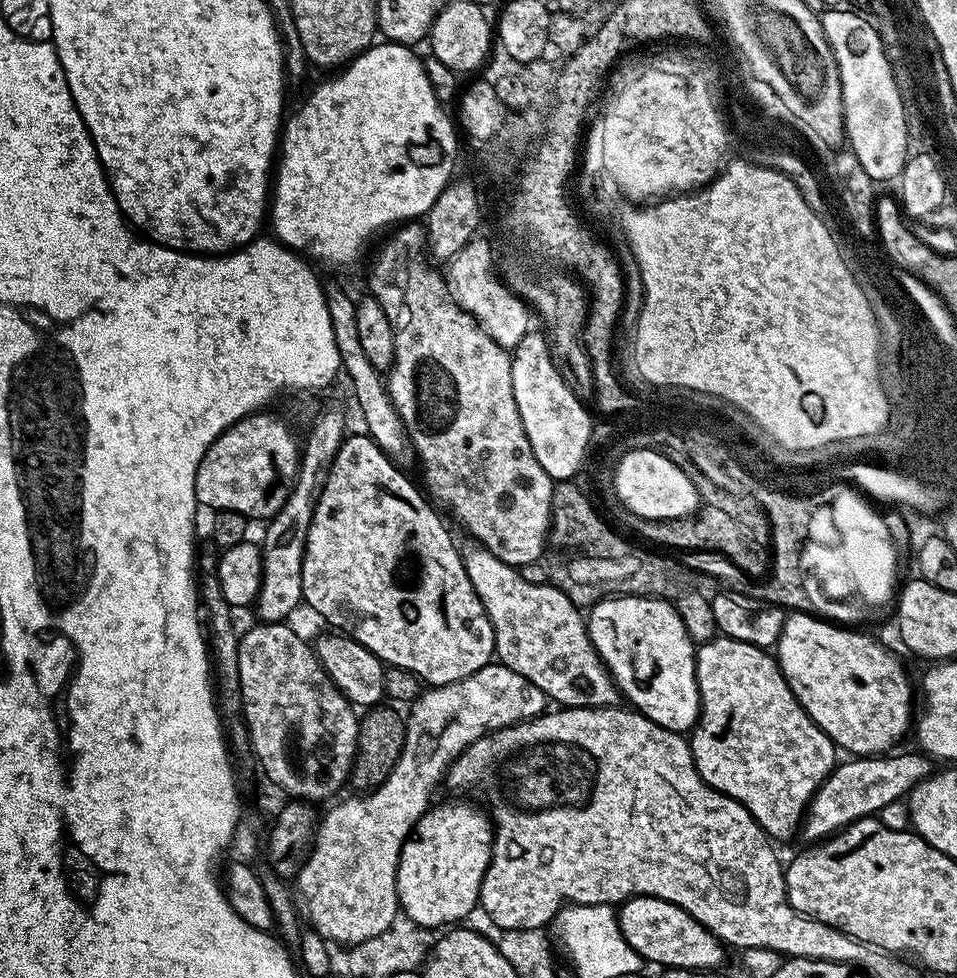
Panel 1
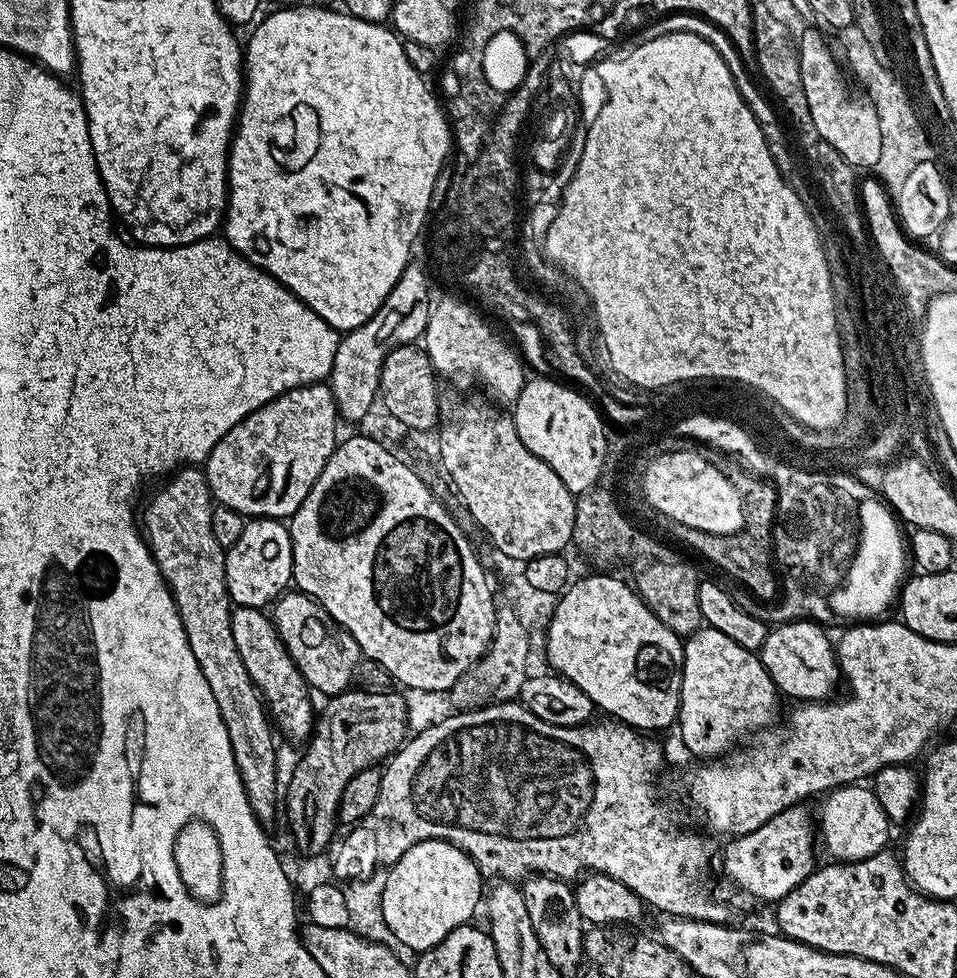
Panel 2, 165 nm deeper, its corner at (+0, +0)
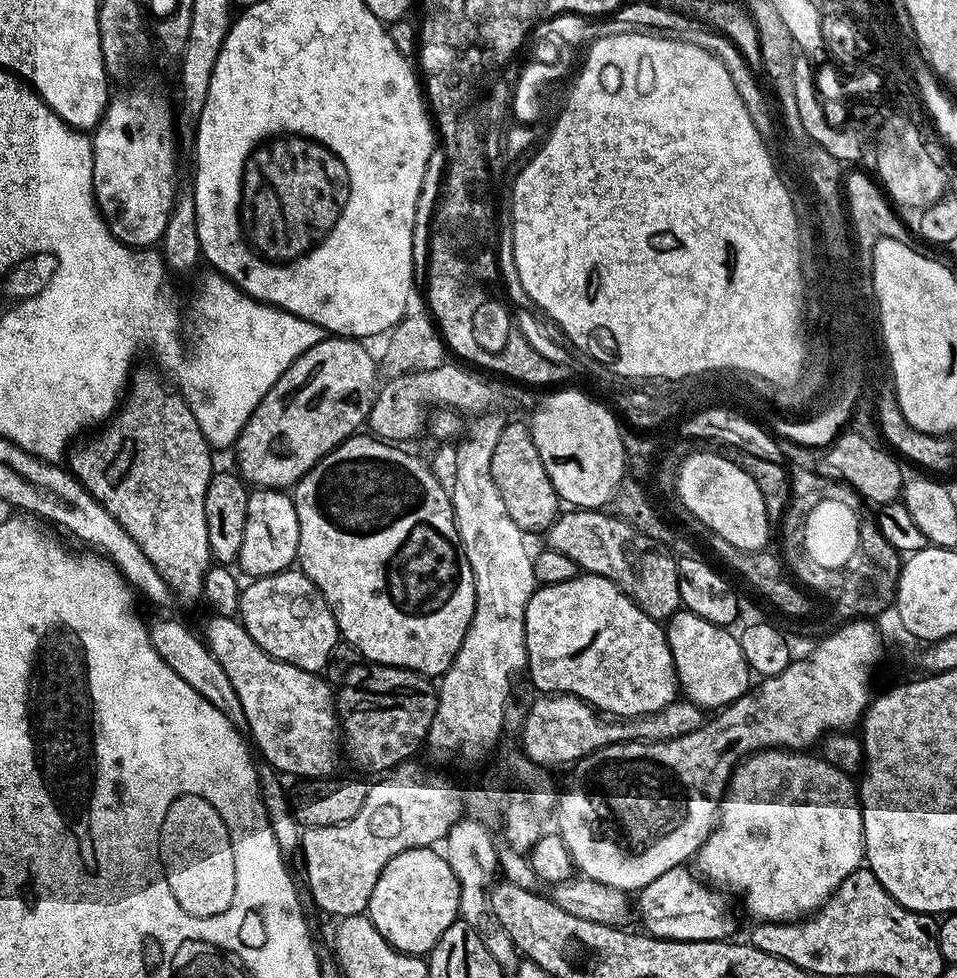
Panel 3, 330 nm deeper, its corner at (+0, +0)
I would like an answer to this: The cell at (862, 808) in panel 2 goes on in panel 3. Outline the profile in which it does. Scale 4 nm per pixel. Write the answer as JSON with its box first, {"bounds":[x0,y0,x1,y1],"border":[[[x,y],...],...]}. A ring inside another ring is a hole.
{"bounds":[694,748,865,922],"border":[[[766,748],[745,756],[736,765],[731,780],[728,781],[728,790],[720,802],[720,819],[716,822],[716,829],[709,834],[706,842],[694,857],[694,868],[697,873],[709,885],[729,893],[737,892],[744,896],[744,908],[752,916],[757,916],[757,921],[774,920],[783,922],[786,920],[799,920],[821,908],[832,897],[836,887],[840,885],[857,868],[865,863],[864,858],[864,827],[862,826],[862,814],[860,813],[860,797],[857,785],[849,773],[841,768],[830,766],[819,755],[808,756],[804,750],[785,750],[783,748]]]}

